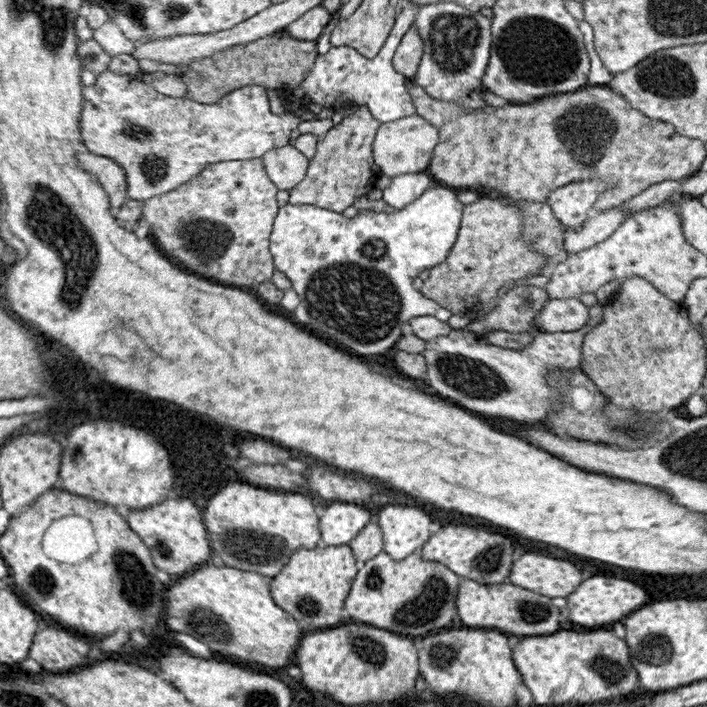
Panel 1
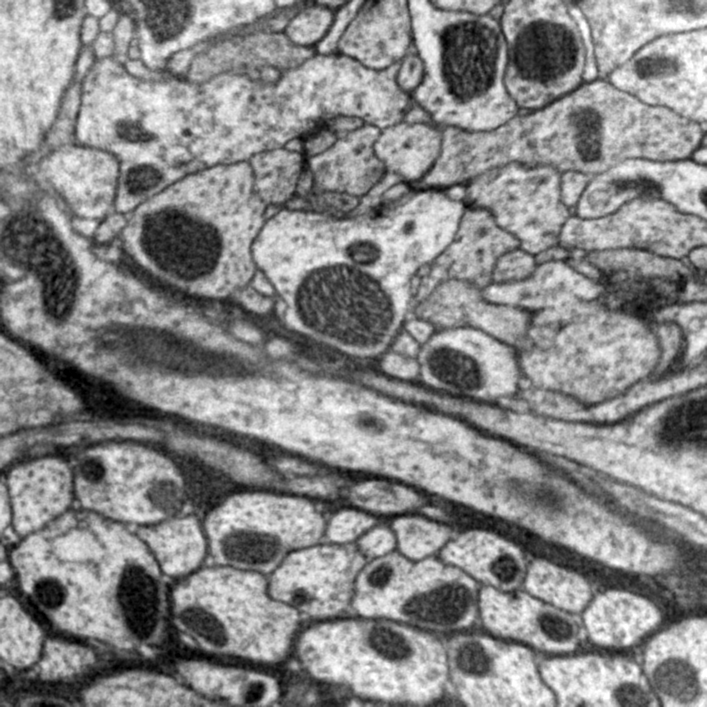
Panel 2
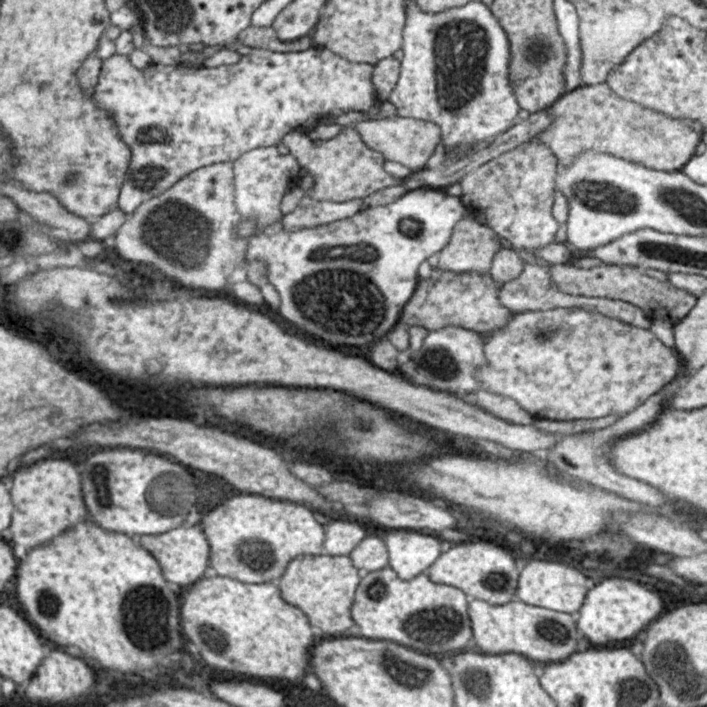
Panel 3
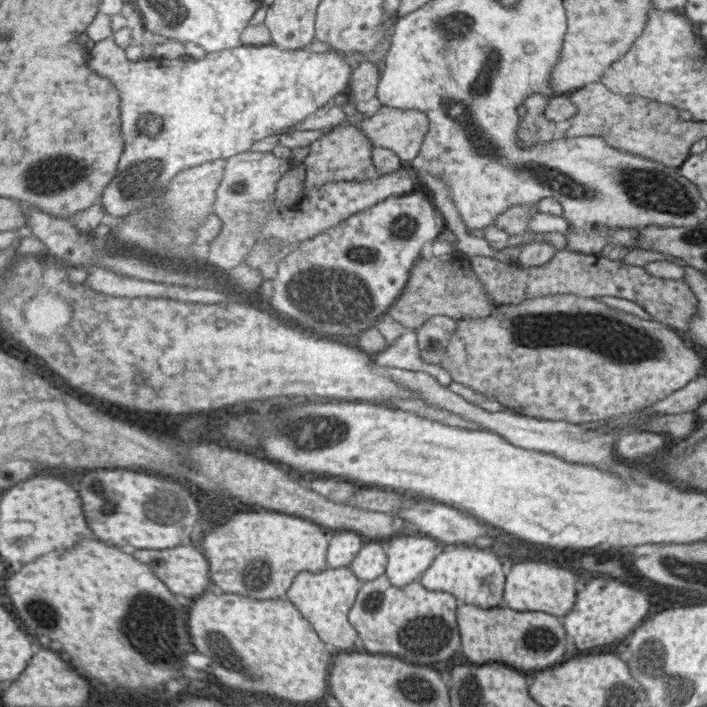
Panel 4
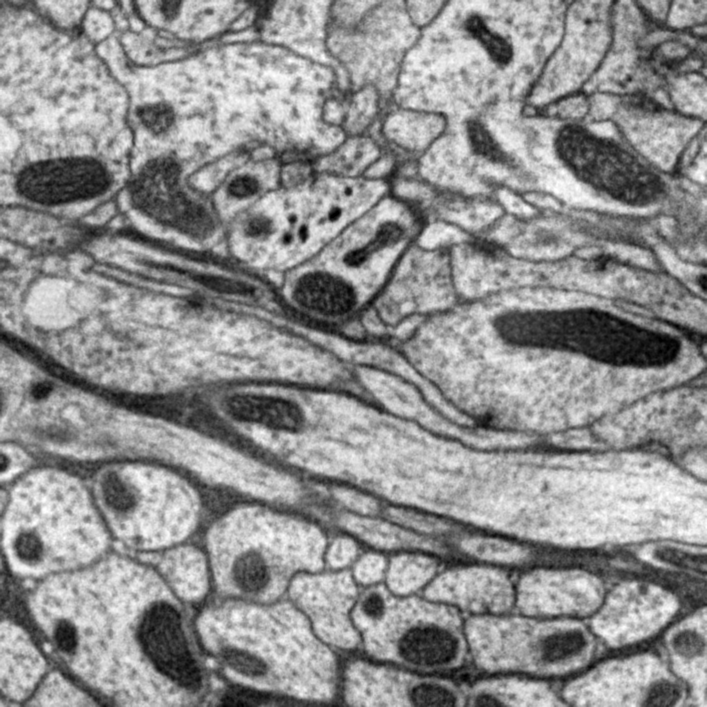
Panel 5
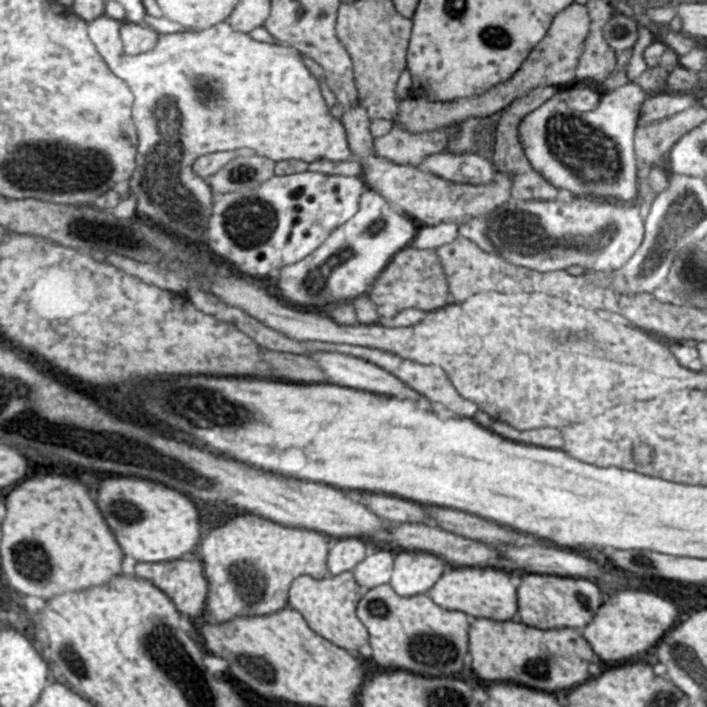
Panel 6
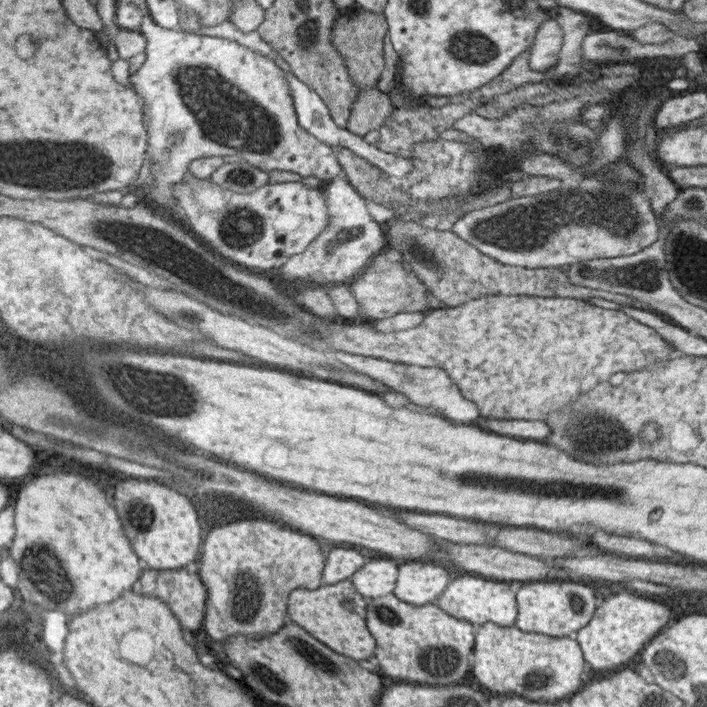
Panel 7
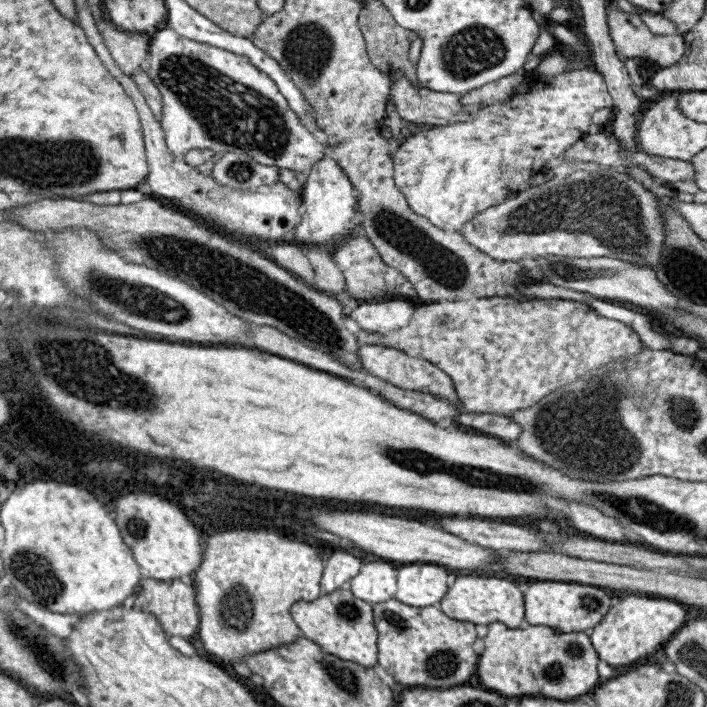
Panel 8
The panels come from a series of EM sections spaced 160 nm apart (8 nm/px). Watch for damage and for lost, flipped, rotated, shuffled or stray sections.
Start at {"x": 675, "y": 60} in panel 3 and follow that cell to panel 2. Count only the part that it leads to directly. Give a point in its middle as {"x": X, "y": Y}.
{"x": 696, "y": 75}

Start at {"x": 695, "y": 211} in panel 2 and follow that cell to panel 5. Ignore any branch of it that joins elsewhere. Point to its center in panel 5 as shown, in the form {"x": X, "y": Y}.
{"x": 478, "y": 62}

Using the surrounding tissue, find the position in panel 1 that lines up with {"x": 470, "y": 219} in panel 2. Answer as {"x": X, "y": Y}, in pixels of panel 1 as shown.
{"x": 466, "y": 223}

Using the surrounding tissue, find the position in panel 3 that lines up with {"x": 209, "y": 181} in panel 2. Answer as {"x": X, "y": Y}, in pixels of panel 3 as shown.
{"x": 208, "y": 182}

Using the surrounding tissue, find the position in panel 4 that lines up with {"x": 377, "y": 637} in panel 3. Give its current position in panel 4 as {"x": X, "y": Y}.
{"x": 373, "y": 643}

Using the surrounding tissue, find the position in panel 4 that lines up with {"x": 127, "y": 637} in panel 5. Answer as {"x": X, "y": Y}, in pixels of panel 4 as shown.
{"x": 116, "y": 631}

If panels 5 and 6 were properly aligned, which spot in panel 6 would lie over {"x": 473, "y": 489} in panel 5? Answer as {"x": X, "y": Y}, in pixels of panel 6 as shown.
{"x": 483, "y": 481}

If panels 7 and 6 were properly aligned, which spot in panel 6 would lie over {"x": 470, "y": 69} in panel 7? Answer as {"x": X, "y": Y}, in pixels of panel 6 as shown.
{"x": 488, "y": 60}

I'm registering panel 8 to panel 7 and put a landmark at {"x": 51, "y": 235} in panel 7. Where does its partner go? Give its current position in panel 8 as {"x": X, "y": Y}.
{"x": 51, "y": 243}

